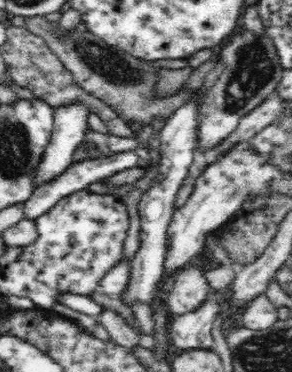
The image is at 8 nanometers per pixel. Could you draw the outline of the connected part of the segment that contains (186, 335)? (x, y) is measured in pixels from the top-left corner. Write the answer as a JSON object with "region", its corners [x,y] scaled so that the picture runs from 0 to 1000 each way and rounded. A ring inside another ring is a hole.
{"region":[[[747,793],[723,796],[675,833],[616,847],[582,866],[572,906],[589,935],[606,933],[613,944],[729,938],[726,876],[747,841],[771,831],[771,806],[777,793],[764,812],[753,812]]]}

